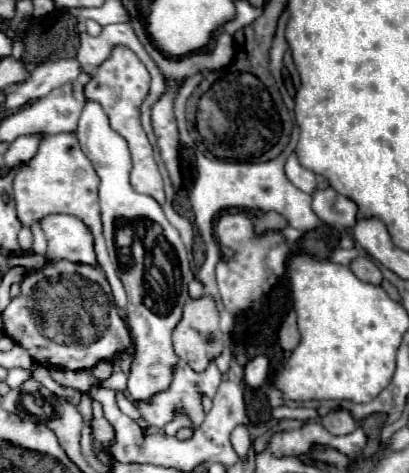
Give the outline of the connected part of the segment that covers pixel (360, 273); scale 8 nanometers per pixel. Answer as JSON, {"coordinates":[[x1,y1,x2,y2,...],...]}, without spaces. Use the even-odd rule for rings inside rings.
{"coordinates":[[358,255,352,263,350,263,350,269,352,273,362,279,362,281,368,281,368,283,374,283,374,285,380,285,382,281,382,273,380,269,376,267,376,263,368,257,368,255]]}

